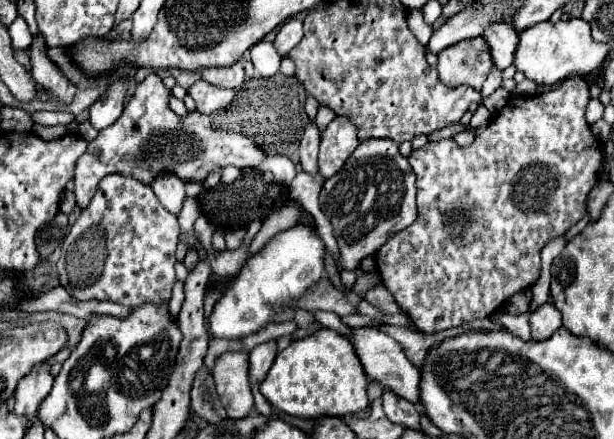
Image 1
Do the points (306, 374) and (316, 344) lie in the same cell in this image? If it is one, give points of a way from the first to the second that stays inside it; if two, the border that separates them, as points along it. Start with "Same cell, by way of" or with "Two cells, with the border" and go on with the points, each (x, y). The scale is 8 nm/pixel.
Same cell, by way of (305, 374), (299, 361)

